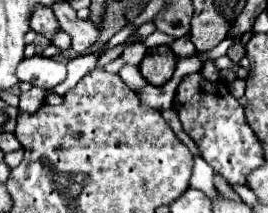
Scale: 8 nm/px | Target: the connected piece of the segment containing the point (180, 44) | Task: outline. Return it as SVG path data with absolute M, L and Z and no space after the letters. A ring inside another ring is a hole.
M190 35L176 39L171 45L170 48L174 51L175 55L178 55L179 58L186 57L186 55L192 55L196 53L194 51L194 45L190 42Z

